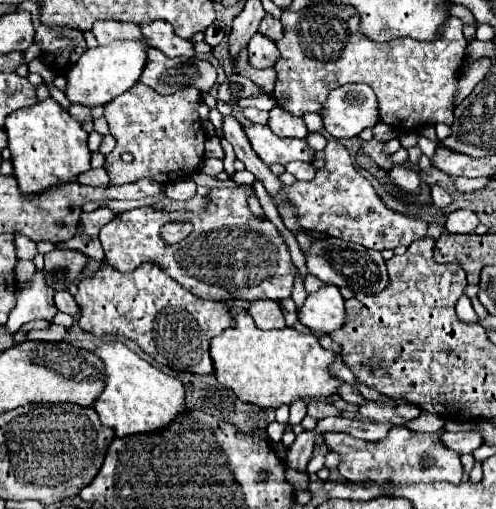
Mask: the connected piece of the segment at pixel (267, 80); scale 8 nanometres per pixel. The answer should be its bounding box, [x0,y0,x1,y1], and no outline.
[237,49,275,93]

